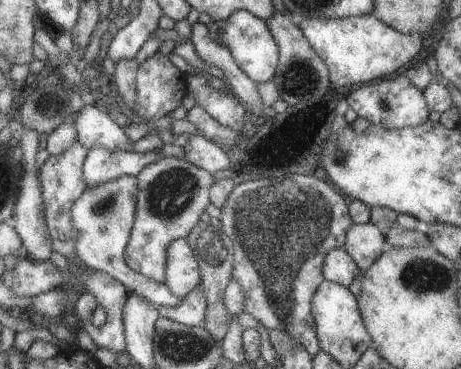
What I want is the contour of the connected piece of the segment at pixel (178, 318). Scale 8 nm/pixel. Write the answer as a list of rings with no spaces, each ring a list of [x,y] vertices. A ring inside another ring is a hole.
[[[201,284],[195,285],[175,306],[161,305],[156,308],[158,314],[166,319],[185,326],[199,327],[206,311],[204,288]]]

